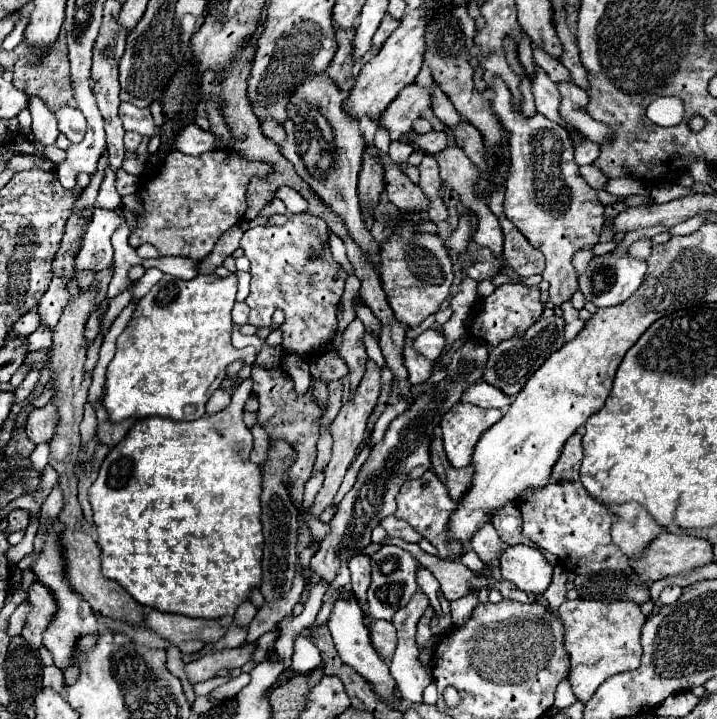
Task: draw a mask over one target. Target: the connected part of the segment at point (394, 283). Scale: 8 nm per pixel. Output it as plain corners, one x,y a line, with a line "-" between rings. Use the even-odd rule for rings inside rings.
409,214
409,220
401,222
393,230
393,236
381,246
379,274
383,290
387,294
389,306
395,312
395,318
405,328
415,328
427,316
435,314
441,302
449,296
449,288
453,282
453,264
449,258
449,250
443,246
443,240
437,234
413,232
413,224
419,218
419,214

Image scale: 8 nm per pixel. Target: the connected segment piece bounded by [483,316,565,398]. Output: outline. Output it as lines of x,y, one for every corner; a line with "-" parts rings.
551,316
551,318
539,318
523,336
503,340
497,348
491,350
487,364
485,364
485,382
491,386
497,386
503,394
509,398
515,398
525,382
535,374
535,370
555,352
565,344
565,320
561,316

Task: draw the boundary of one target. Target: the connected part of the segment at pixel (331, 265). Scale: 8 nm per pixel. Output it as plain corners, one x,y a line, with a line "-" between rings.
303,212
289,216
283,226
255,226
241,238
241,248
251,262
251,292
245,300
251,308
249,324
271,328
273,312
281,308
285,312
285,322
279,326
283,332
281,348
309,360
337,332
337,308
347,278
331,256
327,236
327,224

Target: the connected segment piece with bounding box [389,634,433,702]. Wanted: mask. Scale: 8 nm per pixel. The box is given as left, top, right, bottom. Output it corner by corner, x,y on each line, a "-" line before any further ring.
399,636
397,648
389,664
391,676
397,682
397,690
405,700
421,702
423,688
433,680
433,676
423,668
419,660
419,648
415,636

